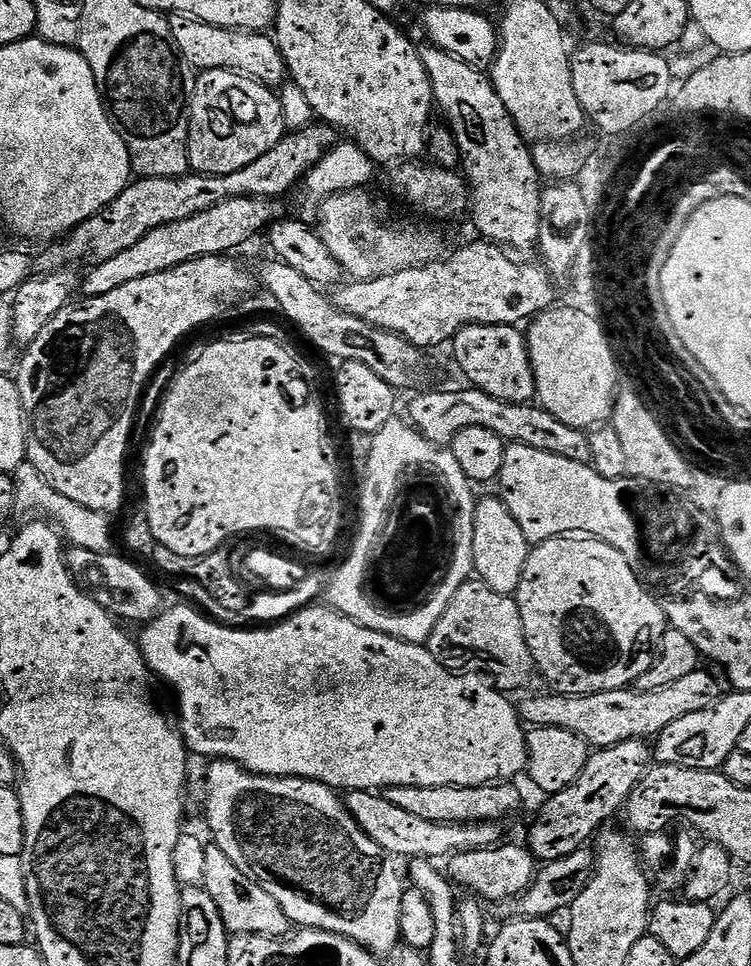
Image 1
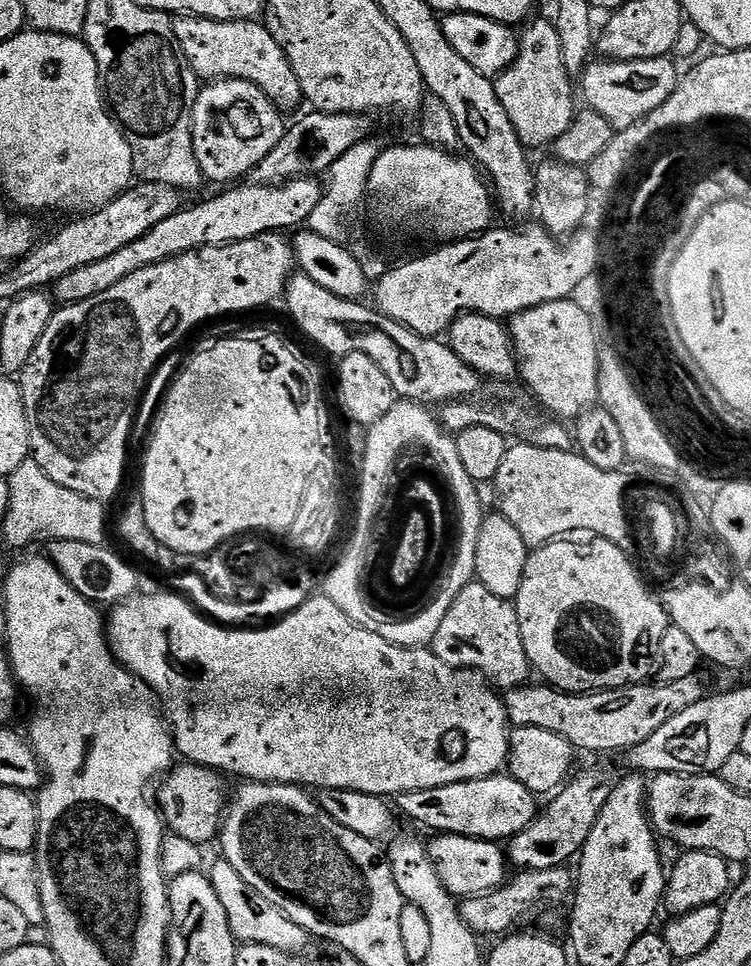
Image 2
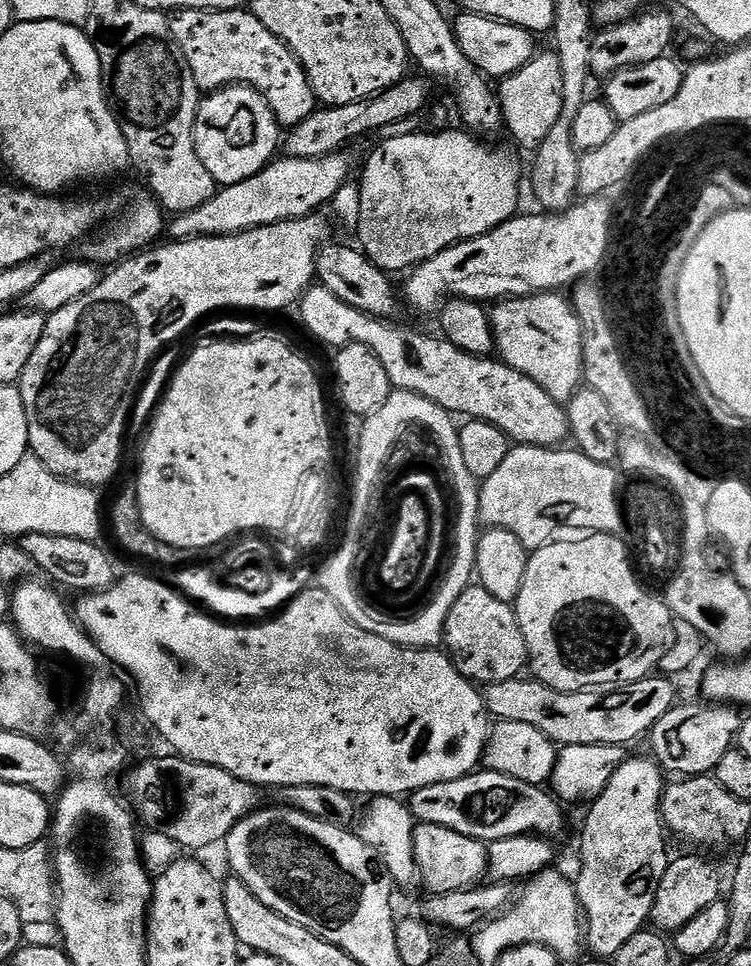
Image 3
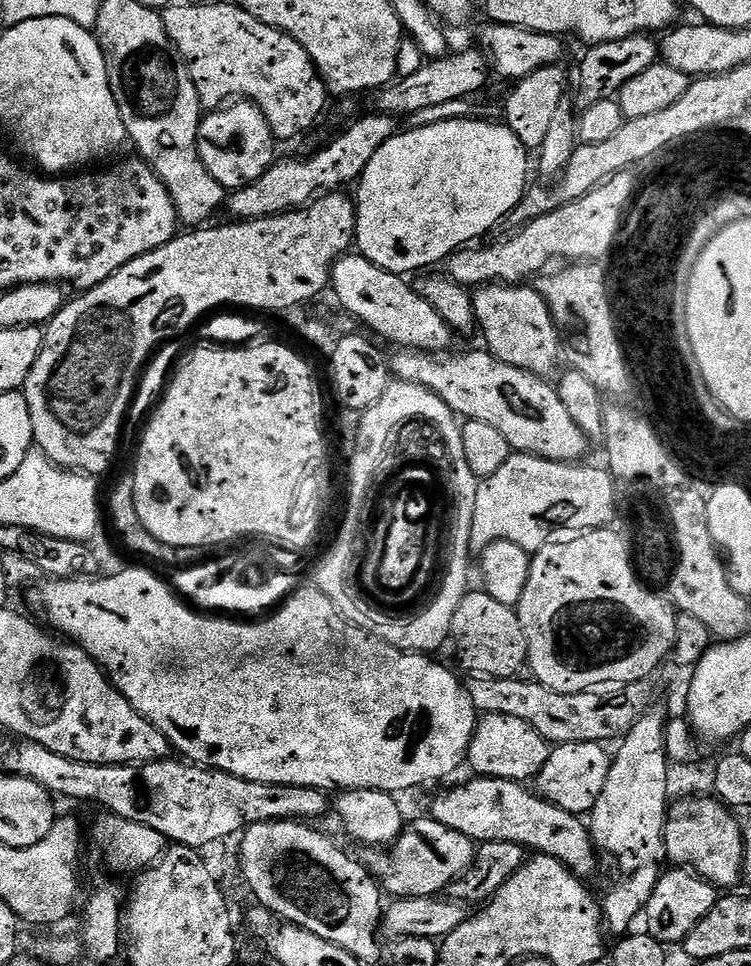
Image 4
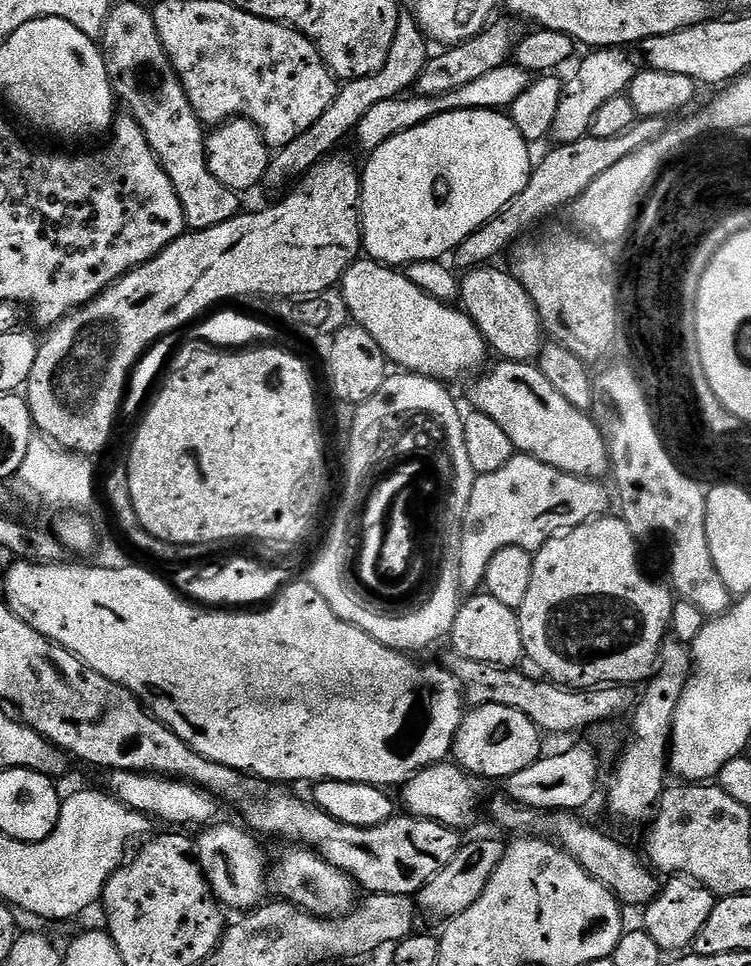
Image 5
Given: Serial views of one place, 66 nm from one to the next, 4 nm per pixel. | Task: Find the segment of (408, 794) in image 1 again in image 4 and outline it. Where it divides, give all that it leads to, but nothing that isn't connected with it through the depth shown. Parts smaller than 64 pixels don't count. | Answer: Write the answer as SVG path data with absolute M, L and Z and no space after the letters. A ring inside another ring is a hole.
M489 776L472 778L469 784L460 784L457 788L452 788L449 792L434 797L430 816L431 819L442 822L442 826L450 826L477 842L485 840L514 842L525 850L533 848L531 850L533 853L549 856L562 862L578 877L589 878L588 876L596 872L598 849L596 843L592 841L589 825L579 815L568 813L549 801L543 800L531 787L525 786L521 781L490 778Z

